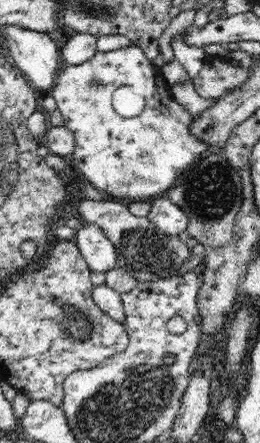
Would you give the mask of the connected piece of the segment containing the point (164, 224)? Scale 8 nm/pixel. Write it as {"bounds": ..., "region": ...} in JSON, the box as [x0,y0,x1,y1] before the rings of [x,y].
{"bounds":[146,195,189,236],"region":[[[163,195],[152,198],[150,208],[149,216],[146,218],[153,222],[163,234],[185,236],[189,216],[178,205]]]}

